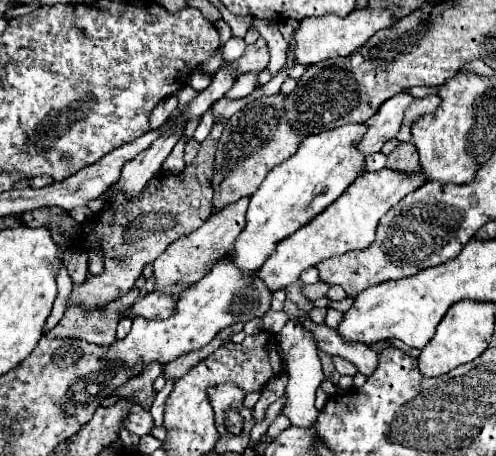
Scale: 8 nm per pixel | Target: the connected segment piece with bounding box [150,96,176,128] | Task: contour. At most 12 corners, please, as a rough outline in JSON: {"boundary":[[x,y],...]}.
{"boundary":[[176,96],[164,100],[150,112],[150,124],[162,126],[176,110]]}

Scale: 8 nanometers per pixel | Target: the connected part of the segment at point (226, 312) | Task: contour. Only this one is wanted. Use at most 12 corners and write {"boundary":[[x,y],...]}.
{"boundary":[[364,124],[304,138],[170,318],[132,318],[104,362],[142,370],[262,318],[280,240],[364,172]]}

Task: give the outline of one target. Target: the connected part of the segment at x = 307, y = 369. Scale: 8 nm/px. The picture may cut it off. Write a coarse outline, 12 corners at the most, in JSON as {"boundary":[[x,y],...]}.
{"boundary":[[296,318],[278,334],[288,376],[282,414],[310,428],[324,380],[316,342]]}

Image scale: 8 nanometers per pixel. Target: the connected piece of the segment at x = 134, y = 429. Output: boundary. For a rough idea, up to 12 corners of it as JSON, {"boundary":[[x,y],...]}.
{"boundary":[[134,404],[124,428],[136,436],[152,432],[152,416]]}

